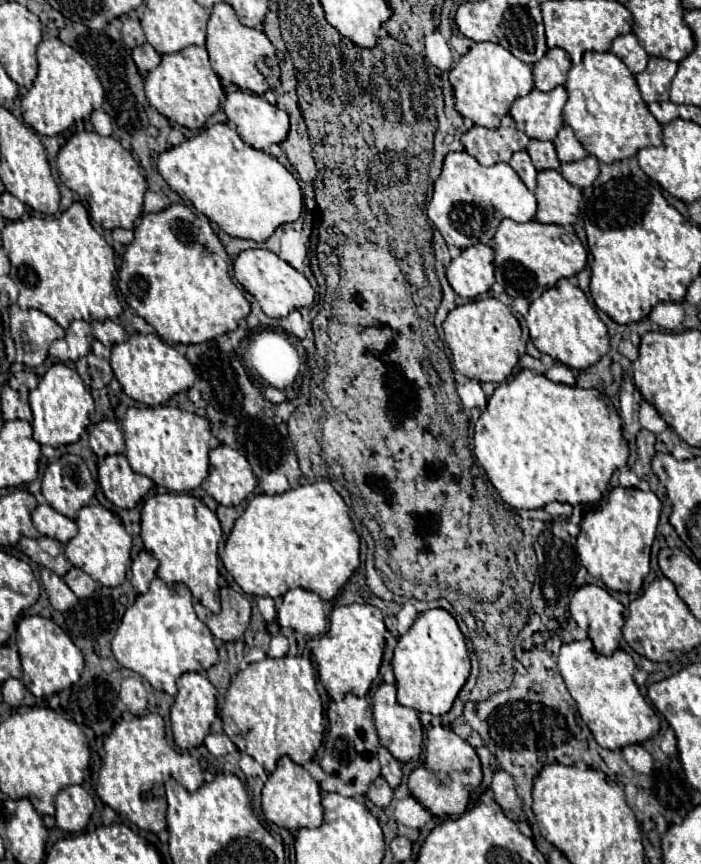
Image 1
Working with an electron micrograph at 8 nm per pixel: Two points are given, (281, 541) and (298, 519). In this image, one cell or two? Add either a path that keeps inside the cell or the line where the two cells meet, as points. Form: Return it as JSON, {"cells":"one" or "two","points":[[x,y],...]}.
{"cells":"one","points":[[280,541]]}

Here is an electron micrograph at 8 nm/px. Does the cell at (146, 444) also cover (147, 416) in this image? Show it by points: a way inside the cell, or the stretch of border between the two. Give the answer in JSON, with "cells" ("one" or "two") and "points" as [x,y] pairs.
{"cells":"one","points":[[144,425]]}

